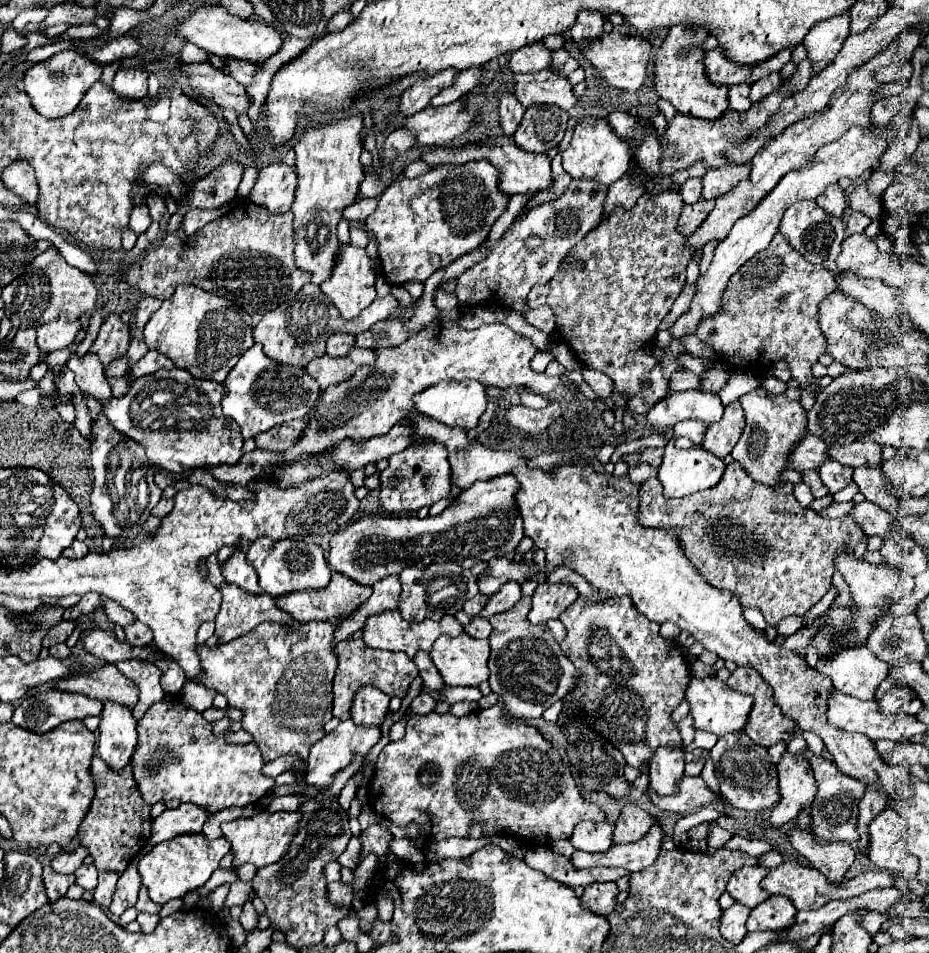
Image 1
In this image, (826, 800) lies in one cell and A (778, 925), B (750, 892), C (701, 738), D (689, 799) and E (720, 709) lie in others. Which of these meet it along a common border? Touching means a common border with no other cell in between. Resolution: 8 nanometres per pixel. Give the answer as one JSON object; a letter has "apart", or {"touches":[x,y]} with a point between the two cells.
{"A":"apart","B":"apart","C":"apart","D":"apart","E":"apart"}

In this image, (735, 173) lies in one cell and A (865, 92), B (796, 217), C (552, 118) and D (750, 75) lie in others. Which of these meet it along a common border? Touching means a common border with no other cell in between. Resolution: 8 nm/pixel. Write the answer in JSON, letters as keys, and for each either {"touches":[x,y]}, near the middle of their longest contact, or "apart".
{"A":{"touches":[736,185]},"B":"apart","C":"apart","D":"apart"}

